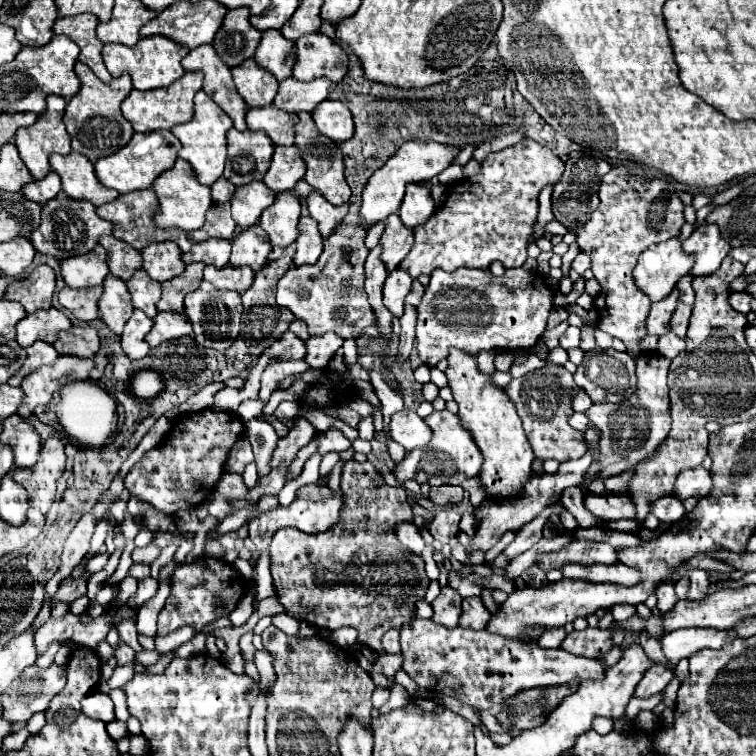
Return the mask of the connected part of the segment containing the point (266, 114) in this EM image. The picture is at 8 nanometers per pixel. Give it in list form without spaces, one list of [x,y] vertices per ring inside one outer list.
[[[276,105],[248,109],[248,129],[266,131],[276,145],[294,145],[294,125],[298,123],[296,113],[286,113]]]

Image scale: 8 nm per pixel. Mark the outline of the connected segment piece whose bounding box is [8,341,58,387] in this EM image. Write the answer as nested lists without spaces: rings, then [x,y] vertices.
[[[36,341],[34,345],[30,345],[30,347],[26,349],[26,353],[28,353],[28,357],[26,357],[24,365],[22,365],[20,371],[8,381],[12,387],[20,387],[20,381],[22,381],[28,373],[36,371],[36,369],[42,367],[42,365],[54,363],[56,357],[58,357],[58,351],[54,349],[54,345],[44,343],[44,341]]]

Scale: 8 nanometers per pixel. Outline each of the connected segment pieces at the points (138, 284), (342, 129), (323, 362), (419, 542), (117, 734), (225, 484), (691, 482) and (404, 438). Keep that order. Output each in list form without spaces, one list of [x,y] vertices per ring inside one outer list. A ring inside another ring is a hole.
[[[138,269],[130,281],[126,281],[128,291],[132,295],[132,305],[140,311],[144,311],[148,317],[156,317],[156,303],[162,295],[162,285],[148,277],[144,269]]]
[[[322,101],[314,111],[312,119],[318,127],[318,131],[326,137],[330,137],[334,143],[344,143],[354,135],[354,121],[350,117],[350,111],[340,101]]]
[[[322,333],[322,335],[310,335],[310,339],[306,341],[308,347],[308,355],[306,355],[306,363],[312,369],[324,369],[330,363],[332,353],[336,353],[336,349],[342,347],[342,337],[338,337],[338,333]]]
[[[400,523],[396,527],[396,537],[400,539],[402,545],[406,545],[412,553],[420,555],[424,549],[424,539],[420,535],[420,529],[414,523]]]
[[[114,720],[106,725],[106,730],[114,741],[120,741],[128,735],[128,727],[126,727],[124,721]]]
[[[222,475],[220,481],[216,483],[216,491],[218,491],[222,497],[234,501],[234,499],[244,497],[244,495],[248,493],[248,487],[244,485],[244,481],[242,481],[240,475]]]
[[[702,465],[694,469],[684,469],[676,479],[676,495],[680,499],[708,497],[712,489],[712,471],[704,469]]]
[[[416,411],[394,413],[388,423],[388,435],[392,441],[402,445],[406,451],[424,447],[430,441],[430,429],[424,423],[424,419],[416,415]]]

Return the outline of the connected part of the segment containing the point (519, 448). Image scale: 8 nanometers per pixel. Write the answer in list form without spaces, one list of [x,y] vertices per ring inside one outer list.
[[[450,349],[448,363],[450,367],[446,369],[446,375],[450,381],[454,401],[460,407],[458,417],[462,421],[462,427],[466,427],[466,431],[470,431],[470,435],[474,437],[474,443],[478,445],[484,459],[478,475],[482,491],[490,499],[510,499],[522,495],[526,481],[532,477],[534,453],[524,435],[514,405],[502,389],[492,387],[490,375],[482,375],[478,371],[476,359],[472,355],[460,349]]]

